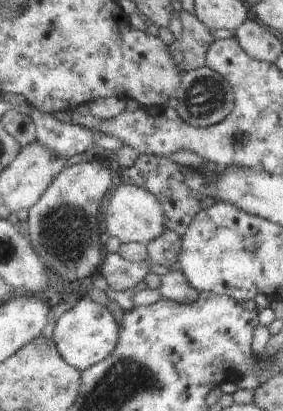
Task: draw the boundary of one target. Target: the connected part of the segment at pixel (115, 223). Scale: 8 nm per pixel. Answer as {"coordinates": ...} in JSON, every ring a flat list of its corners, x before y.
{"coordinates":[[118,184,105,199,105,210,99,213,105,236,112,236,121,243,149,244,167,230,167,216,155,195,135,185]]}

